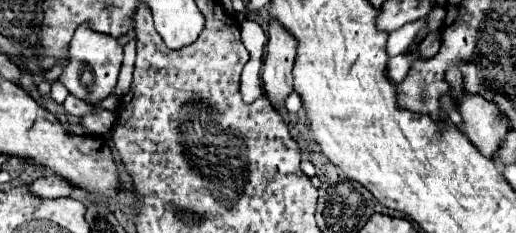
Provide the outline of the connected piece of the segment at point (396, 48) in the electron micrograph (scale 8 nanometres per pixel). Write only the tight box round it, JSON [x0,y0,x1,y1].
[388,20,424,56]

